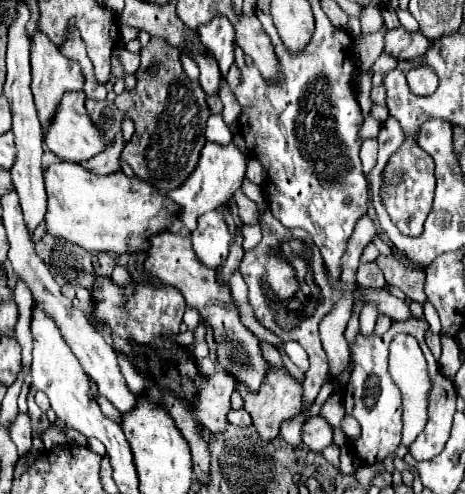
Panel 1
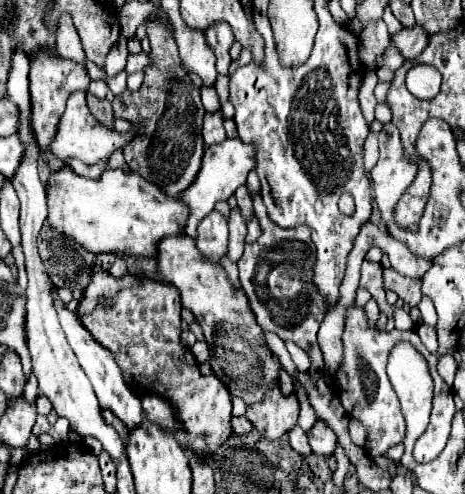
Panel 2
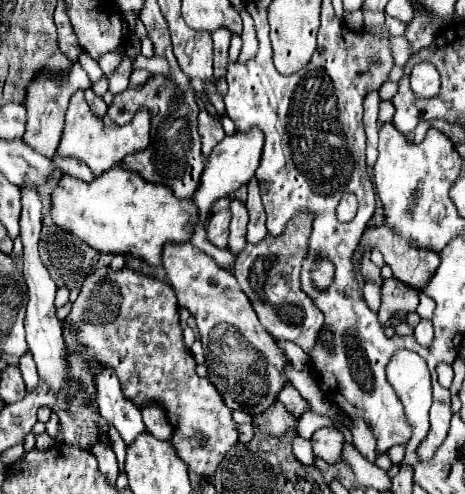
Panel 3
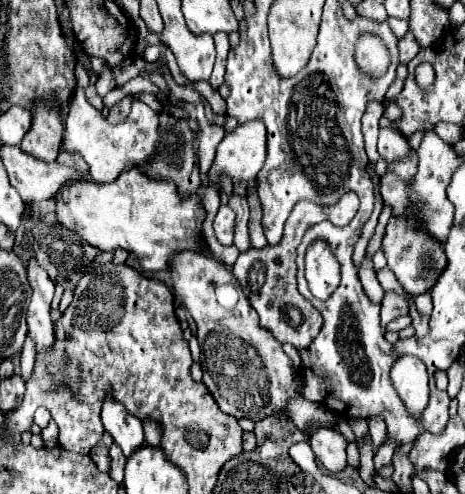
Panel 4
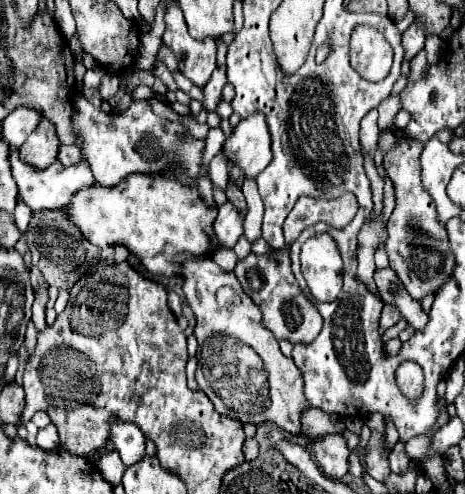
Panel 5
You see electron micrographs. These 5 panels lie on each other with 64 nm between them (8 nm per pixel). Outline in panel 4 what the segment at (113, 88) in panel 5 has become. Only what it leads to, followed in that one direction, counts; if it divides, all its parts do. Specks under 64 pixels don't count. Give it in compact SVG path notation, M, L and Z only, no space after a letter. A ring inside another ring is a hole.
M104 70L100 76L98 76L98 82L94 84L98 96L106 96L108 90L114 88L114 76L112 76L112 70Z

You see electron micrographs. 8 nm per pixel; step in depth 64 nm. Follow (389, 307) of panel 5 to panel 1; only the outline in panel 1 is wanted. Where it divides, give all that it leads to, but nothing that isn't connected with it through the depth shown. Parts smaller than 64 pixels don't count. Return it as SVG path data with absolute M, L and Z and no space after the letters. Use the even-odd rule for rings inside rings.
M378 256L376 264L386 276L386 282L390 286L398 286L410 300L424 302L426 292L424 292L424 282L426 282L426 272L422 268L408 268L406 264L398 262L394 256Z

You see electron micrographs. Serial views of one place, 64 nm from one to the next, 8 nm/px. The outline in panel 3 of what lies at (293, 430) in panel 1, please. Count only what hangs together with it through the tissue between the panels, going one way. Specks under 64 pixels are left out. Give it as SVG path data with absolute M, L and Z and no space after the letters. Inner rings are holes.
M296 436L292 440L292 450L294 450L294 456L300 458L300 462L304 462L304 464L312 464L314 462L310 440L304 440L302 436Z

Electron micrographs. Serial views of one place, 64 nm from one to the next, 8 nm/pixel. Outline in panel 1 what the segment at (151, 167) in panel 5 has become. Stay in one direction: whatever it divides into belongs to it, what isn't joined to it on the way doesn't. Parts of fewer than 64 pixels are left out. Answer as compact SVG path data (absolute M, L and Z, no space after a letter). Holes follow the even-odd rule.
M66 92L52 116L52 122L48 124L46 128L46 136L44 136L44 142L46 146L56 154L60 156L62 160L68 160L68 162L84 162L84 160L90 160L92 156L100 154L104 148L106 148L106 142L102 138L102 134L96 130L96 126L90 122L88 118L88 112L84 108L84 92Z

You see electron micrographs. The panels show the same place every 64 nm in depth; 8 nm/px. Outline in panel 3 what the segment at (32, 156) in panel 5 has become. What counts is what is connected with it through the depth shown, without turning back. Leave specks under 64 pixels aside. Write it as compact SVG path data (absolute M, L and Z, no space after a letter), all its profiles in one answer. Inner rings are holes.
M74 62L72 68L68 70L68 74L58 74L58 76L48 76L46 72L36 74L36 78L32 78L28 82L28 94L26 94L26 108L28 108L28 122L26 122L26 132L24 132L24 140L28 142L28 146L32 146L36 152L40 152L46 158L52 158L56 152L56 144L60 142L60 132L64 128L64 114L68 108L68 100L76 90L88 90L90 88L90 78L84 72L84 68Z

